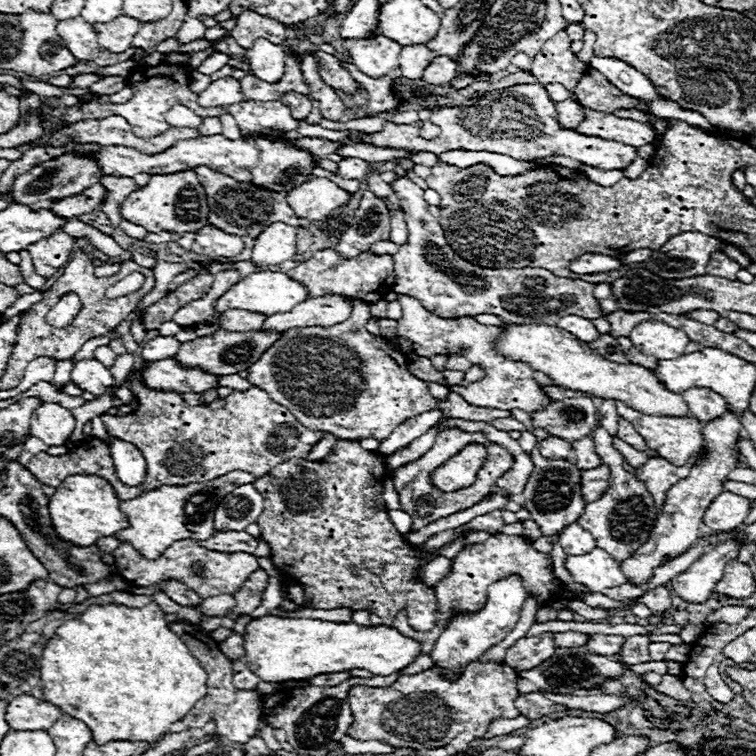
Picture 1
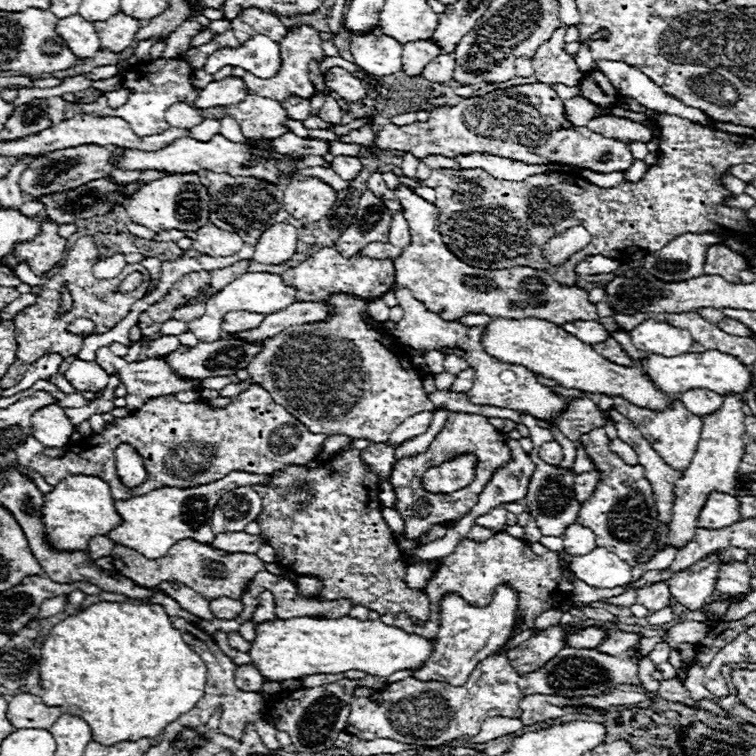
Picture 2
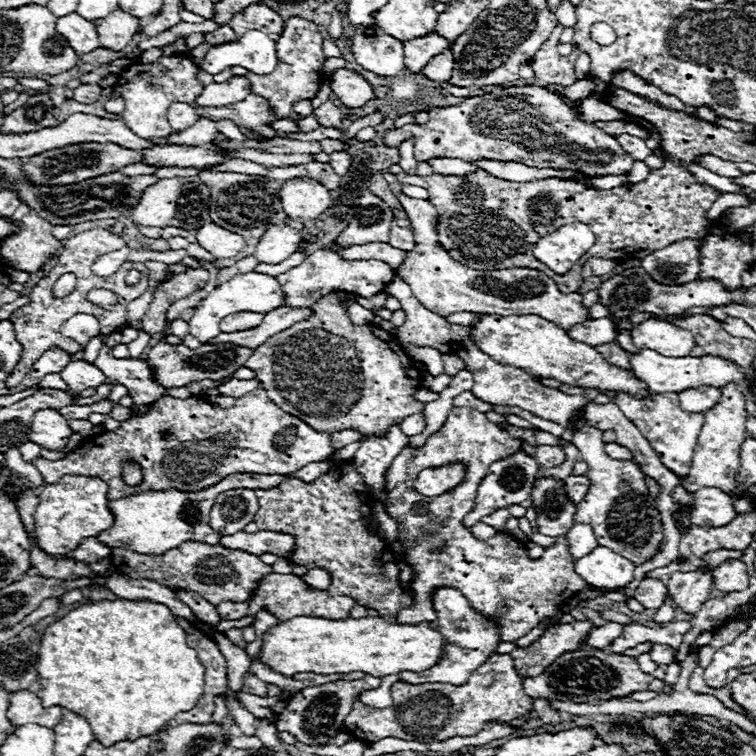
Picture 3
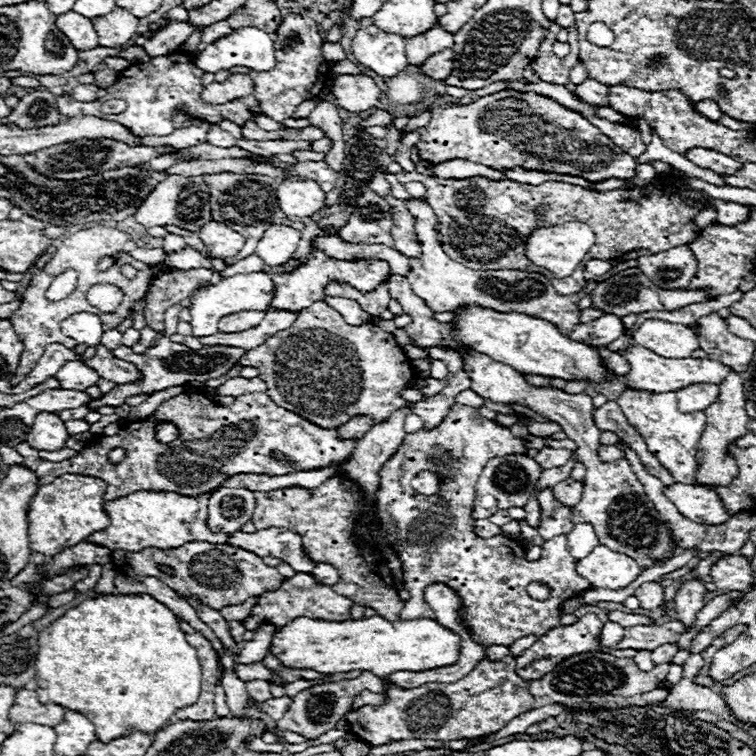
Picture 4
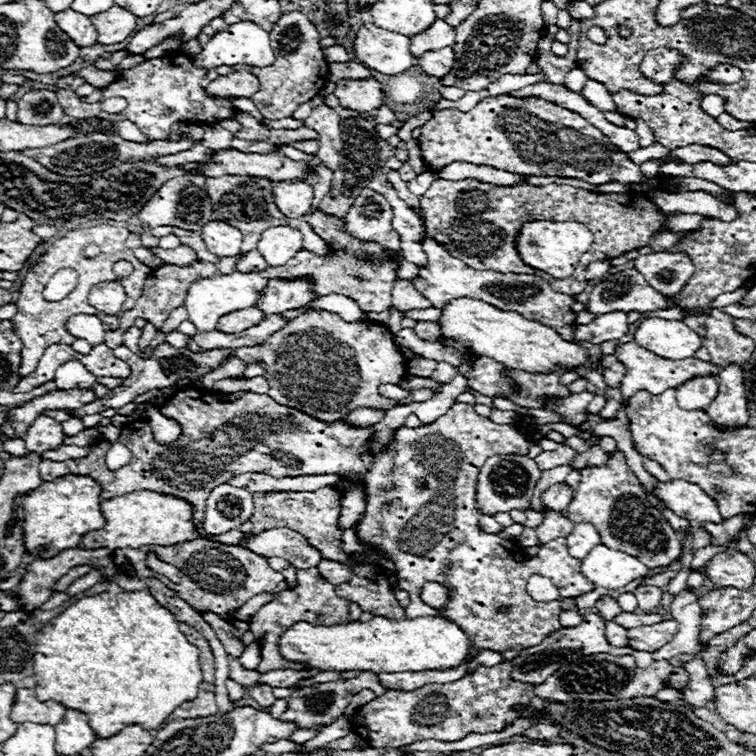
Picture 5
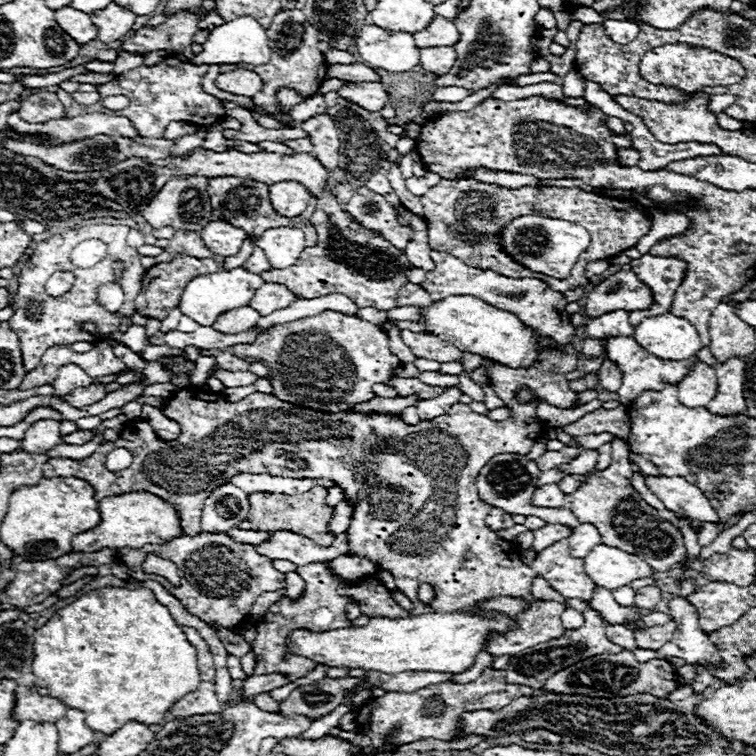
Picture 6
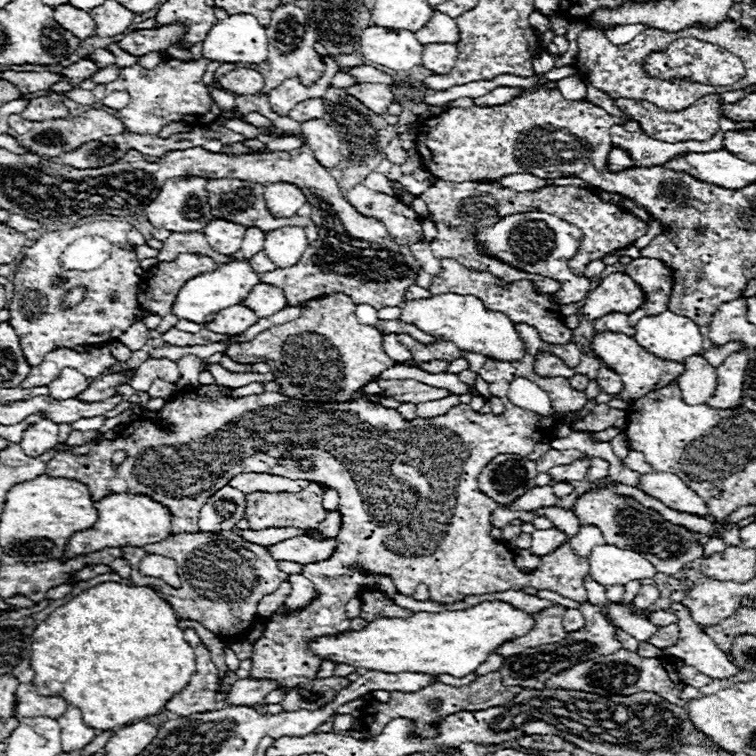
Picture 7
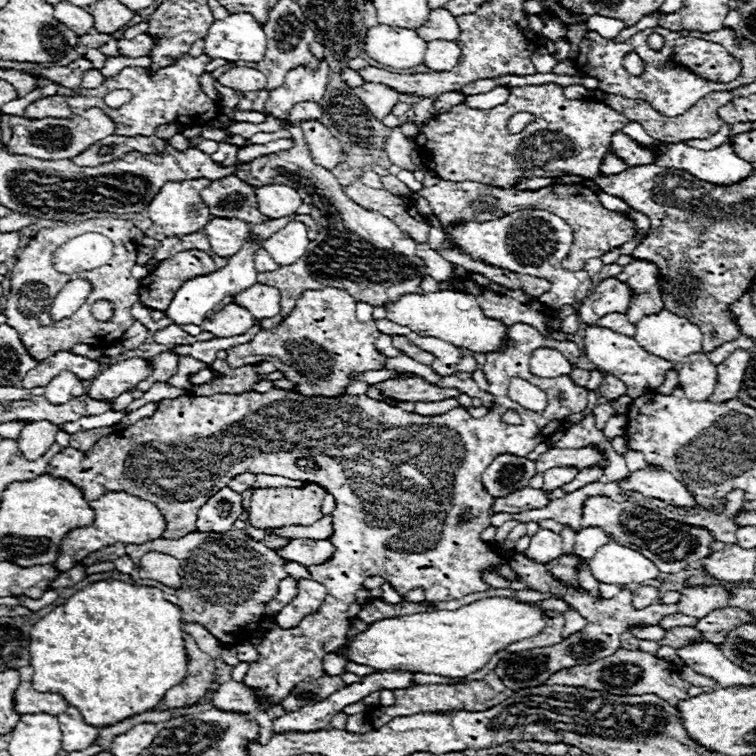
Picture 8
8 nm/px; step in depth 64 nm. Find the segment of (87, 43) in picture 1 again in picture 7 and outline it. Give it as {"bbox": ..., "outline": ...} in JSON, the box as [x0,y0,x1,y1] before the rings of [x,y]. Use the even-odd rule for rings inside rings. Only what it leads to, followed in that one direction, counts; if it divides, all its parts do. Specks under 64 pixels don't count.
{"bbox":[54,4,96,40],"outline":[[[70,4],[56,6],[54,20],[58,20],[58,24],[62,24],[62,28],[70,28],[70,32],[74,32],[74,36],[78,36],[80,40],[86,40],[86,38],[94,36],[94,32],[96,32],[96,24],[94,24],[92,16]]]}

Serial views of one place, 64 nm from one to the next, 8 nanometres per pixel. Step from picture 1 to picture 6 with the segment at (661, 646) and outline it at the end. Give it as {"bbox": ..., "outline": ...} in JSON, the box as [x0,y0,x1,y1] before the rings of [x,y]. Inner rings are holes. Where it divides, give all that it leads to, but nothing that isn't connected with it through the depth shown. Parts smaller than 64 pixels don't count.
{"bbox":[656,598,724,684],"outline":[[[674,598],[670,600],[668,606],[678,632],[674,634],[674,640],[670,644],[665,644],[656,652],[656,656],[662,658],[678,656],[686,660],[686,664],[676,670],[680,678],[684,678],[688,684],[694,684],[696,668],[690,664],[708,668],[708,666],[722,666],[724,660],[720,658],[720,650],[710,642],[708,634],[702,632],[698,624],[698,612],[686,598]]]}

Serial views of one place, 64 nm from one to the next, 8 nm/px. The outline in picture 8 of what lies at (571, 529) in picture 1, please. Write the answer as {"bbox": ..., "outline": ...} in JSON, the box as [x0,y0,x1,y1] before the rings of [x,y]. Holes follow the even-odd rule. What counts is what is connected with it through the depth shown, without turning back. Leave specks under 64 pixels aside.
{"bbox":[574,528,610,560],"outline":[[[582,528],[582,532],[576,534],[574,550],[580,558],[590,560],[596,554],[596,550],[608,542],[610,542],[610,538],[606,536],[606,532],[602,528]]]}

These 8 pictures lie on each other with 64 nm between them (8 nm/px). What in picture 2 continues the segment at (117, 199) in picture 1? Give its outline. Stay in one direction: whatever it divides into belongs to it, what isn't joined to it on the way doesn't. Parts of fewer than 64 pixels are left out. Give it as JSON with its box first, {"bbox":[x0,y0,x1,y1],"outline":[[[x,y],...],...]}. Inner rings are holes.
{"bbox":[110,169,143,184],"outline":[[[116,169],[110,172],[110,176],[114,178],[114,182],[117,184],[128,184],[130,182],[136,181],[140,174],[143,171],[135,170],[135,171],[126,171],[121,169]]]}

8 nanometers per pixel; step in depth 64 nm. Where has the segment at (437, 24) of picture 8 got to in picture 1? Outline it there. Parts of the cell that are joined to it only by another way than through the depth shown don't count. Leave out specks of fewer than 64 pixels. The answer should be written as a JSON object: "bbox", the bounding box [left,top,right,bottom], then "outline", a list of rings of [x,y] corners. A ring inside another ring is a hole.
{"bbox":[400,44,434,80],"outline":[[[426,44],[404,46],[400,52],[400,74],[410,80],[418,80],[430,60],[434,60],[434,52]]]}

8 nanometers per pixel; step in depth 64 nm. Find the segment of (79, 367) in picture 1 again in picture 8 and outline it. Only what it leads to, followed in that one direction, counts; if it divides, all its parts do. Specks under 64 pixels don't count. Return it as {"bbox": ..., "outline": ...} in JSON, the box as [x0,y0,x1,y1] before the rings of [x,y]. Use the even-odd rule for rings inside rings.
{"bbox":[44,372,84,404],"outline":[[[60,372],[44,386],[44,398],[52,404],[66,404],[72,398],[78,398],[84,394],[82,382],[72,372]]]}

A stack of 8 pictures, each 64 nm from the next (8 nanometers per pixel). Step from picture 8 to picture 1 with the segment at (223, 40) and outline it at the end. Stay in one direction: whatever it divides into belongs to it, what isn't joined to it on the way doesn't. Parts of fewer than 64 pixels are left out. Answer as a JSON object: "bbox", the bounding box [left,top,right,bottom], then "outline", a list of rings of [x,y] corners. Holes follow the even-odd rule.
{"bbox":[196,38,284,84],"outline":[[[258,38],[244,56],[244,62],[250,64],[252,72],[260,80],[268,80],[270,84],[282,78],[284,74],[284,50],[278,44],[272,44],[266,38]],[[214,52],[214,54],[208,56],[196,70],[202,72],[202,74],[208,74],[208,76],[210,76],[210,74],[214,74],[216,70],[220,70],[222,66],[226,66],[228,60],[230,60],[228,54],[224,54],[224,52]]]}

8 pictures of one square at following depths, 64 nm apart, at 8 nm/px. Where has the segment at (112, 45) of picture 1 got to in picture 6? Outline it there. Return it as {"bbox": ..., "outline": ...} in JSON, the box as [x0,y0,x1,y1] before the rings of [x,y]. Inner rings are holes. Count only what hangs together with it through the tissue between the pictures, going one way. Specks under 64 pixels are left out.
{"bbox":[90,2,136,42],"outline":[[[110,2],[106,8],[102,8],[98,12],[92,12],[90,18],[98,28],[96,38],[100,42],[122,40],[130,32],[130,28],[132,28],[132,24],[136,20],[134,12],[122,8],[120,4],[114,4],[114,2]]]}

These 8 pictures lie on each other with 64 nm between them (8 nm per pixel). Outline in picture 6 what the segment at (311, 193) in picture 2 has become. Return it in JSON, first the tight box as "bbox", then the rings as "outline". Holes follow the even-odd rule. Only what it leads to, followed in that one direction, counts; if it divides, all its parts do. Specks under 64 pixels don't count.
{"bbox":[268,182,310,218],"outline":[[[276,182],[268,186],[268,196],[270,196],[270,204],[272,208],[286,218],[294,218],[300,216],[302,210],[308,206],[310,202],[310,192],[306,192],[306,188],[298,182]]]}

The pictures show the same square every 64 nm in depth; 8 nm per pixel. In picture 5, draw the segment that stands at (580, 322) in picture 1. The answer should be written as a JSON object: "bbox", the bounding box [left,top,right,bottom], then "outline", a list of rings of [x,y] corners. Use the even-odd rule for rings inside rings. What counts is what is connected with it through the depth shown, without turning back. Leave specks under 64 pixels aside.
{"bbox":[574,312,628,344],"outline":[[[608,312],[608,314],[596,316],[590,324],[580,324],[574,330],[576,340],[586,340],[592,344],[618,340],[624,334],[628,334],[628,314],[626,312]]]}

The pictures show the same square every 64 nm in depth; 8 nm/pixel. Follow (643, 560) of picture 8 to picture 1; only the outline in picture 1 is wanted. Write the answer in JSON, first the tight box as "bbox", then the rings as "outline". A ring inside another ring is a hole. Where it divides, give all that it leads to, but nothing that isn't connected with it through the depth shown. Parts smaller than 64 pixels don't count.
{"bbox":[566,548,628,592],"outline":[[[594,548],[582,556],[568,556],[566,568],[576,582],[588,586],[592,592],[622,586],[628,582],[626,574],[620,568],[620,562],[602,548]]]}

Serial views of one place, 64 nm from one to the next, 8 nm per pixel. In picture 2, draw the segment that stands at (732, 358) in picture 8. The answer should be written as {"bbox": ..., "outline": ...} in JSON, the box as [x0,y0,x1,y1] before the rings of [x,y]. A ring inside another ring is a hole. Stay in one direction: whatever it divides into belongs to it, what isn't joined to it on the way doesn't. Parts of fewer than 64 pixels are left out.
{"bbox":[638,392,746,562],"outline":[[[728,392],[724,396],[722,408],[718,408],[716,412],[704,416],[704,426],[702,426],[702,434],[700,434],[700,442],[696,448],[696,454],[688,466],[688,470],[684,472],[684,476],[678,480],[676,488],[674,488],[674,516],[670,522],[670,528],[662,526],[658,530],[658,540],[654,542],[654,548],[648,548],[646,552],[642,552],[638,562],[646,562],[662,544],[674,544],[676,548],[680,548],[682,544],[690,542],[694,538],[696,532],[696,520],[698,520],[698,508],[702,508],[702,500],[706,500],[706,492],[730,492],[732,496],[736,496],[736,474],[738,474],[738,466],[740,460],[744,456],[744,440],[742,436],[746,434],[744,430],[744,402],[740,400],[738,394]]]}

